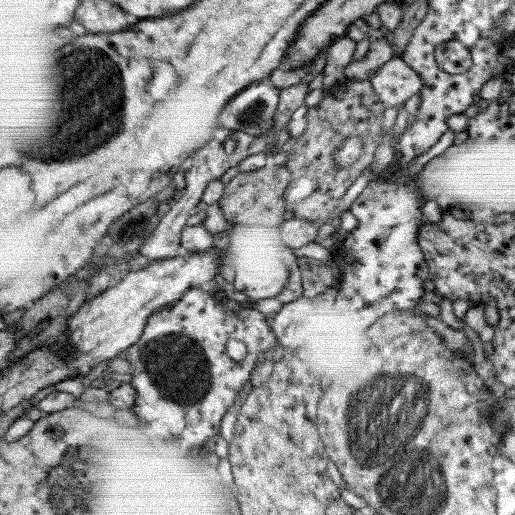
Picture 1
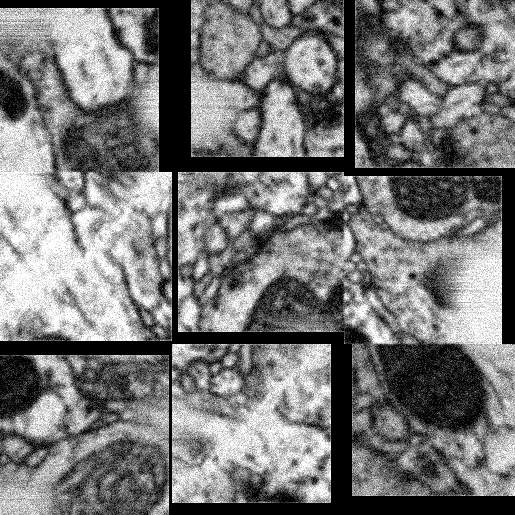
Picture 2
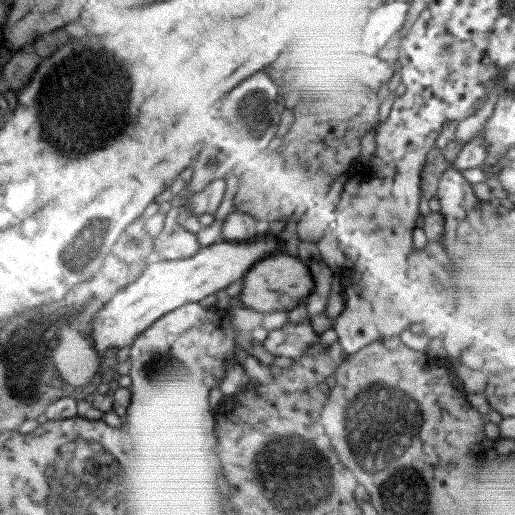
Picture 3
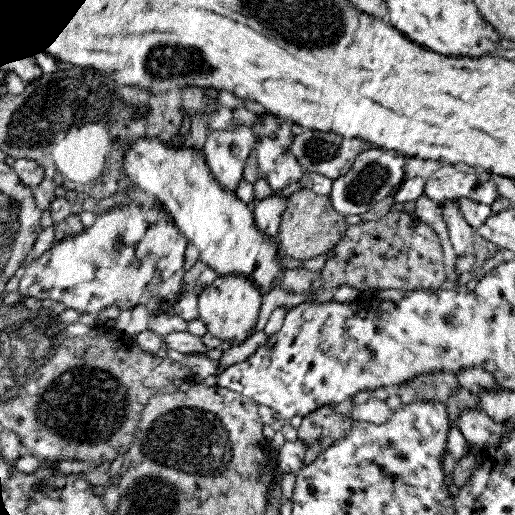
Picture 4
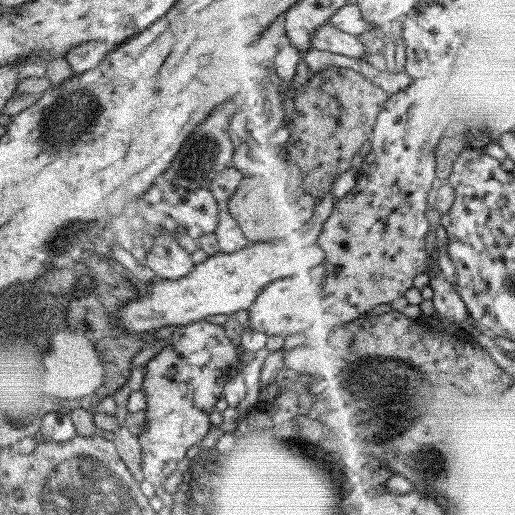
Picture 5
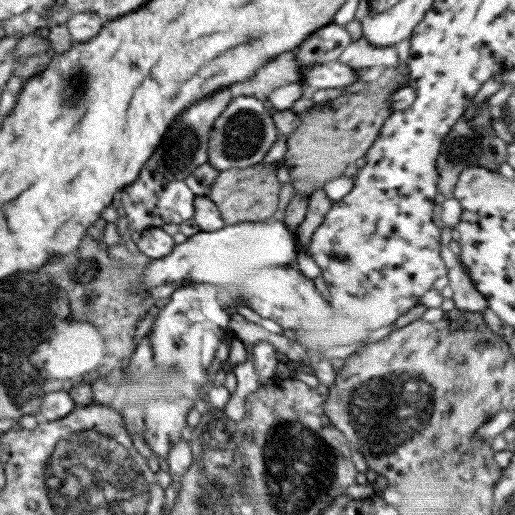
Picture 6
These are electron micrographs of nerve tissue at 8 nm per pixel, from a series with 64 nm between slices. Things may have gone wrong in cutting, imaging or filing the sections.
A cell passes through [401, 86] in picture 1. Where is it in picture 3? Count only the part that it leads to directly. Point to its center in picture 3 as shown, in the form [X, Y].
[376, 73]

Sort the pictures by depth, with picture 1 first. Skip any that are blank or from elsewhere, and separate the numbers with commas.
1, 2, 3, 4, 5, 6

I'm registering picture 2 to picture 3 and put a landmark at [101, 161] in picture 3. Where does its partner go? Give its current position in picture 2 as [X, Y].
[480, 374]

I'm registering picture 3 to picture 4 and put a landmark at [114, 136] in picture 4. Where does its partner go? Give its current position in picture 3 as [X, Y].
[88, 329]

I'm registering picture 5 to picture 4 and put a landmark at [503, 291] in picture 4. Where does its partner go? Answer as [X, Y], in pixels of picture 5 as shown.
[422, 50]

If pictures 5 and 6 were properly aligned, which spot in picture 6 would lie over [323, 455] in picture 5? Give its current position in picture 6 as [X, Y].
[322, 440]

